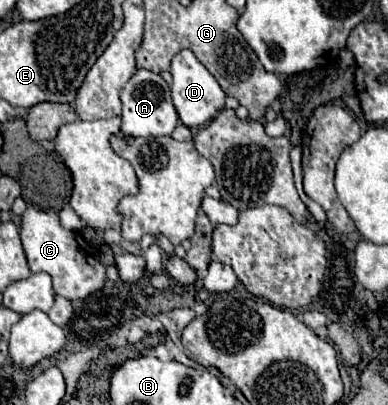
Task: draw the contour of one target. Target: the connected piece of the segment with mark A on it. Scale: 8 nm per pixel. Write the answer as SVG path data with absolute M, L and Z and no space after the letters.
M139 69L127 85L121 89L121 135L123 137L159 137L159 135L171 135L175 125L179 123L179 117L175 113L175 105L171 103L171 91L167 83L161 79L161 75Z

